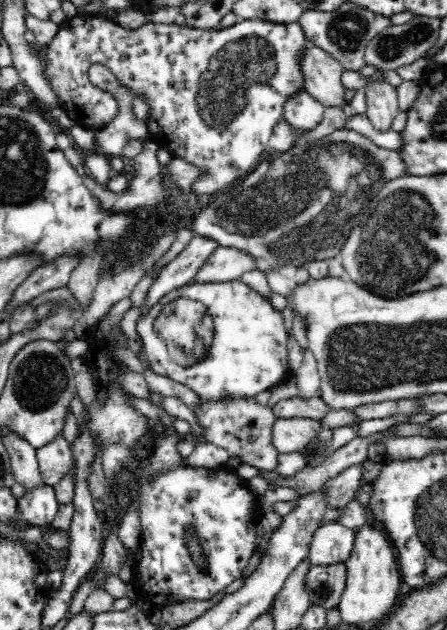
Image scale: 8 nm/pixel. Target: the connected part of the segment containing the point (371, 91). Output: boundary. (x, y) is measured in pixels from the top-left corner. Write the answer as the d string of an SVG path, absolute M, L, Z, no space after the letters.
M368 79L364 86L367 118L378 130L390 130L394 118L399 114L395 86L384 80Z

